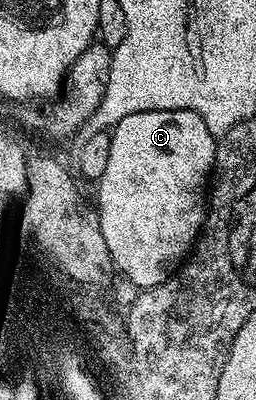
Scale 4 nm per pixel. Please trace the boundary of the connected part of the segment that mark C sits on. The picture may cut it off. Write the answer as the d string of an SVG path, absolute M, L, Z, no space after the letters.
M179 109L178 111L142 111L134 115L126 115L111 130L110 159L107 160L106 171L98 180L100 194L94 197L95 204L98 206L100 214L102 236L106 239L106 247L112 256L113 266L117 270L124 272L124 277L132 285L137 285L137 290L143 291L161 285L177 272L178 266L189 256L190 250L195 246L201 229L204 227L206 216L206 190L210 185L210 178L214 173L216 163L216 143L217 138L206 127L202 115L198 115L189 109Z

